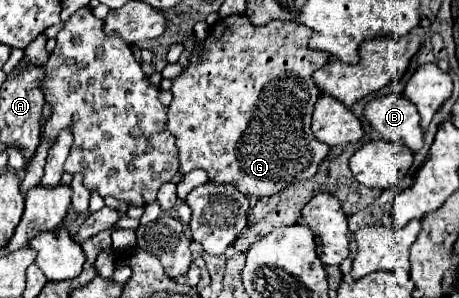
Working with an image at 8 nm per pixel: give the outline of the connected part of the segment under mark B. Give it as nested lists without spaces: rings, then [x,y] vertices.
[[[396,93],[376,97],[366,103],[364,117],[380,139],[402,143],[410,151],[420,151],[424,145],[424,131],[420,127],[420,115],[416,107]]]

